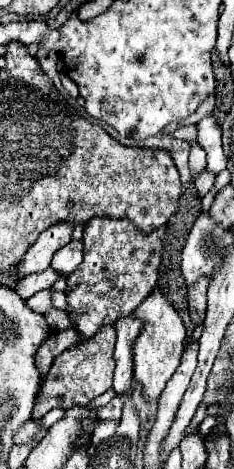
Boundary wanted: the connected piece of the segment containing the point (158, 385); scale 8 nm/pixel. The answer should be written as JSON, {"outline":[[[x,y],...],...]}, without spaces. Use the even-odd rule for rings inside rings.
{"outline":[[[155,288],[153,294],[137,306],[135,318],[139,318],[139,322],[143,322],[143,334],[139,334],[139,338],[135,338],[135,346],[131,346],[135,378],[141,382],[147,398],[159,398],[167,380],[177,370],[181,354],[185,350],[183,348],[183,340],[187,336],[185,326],[177,314],[177,310],[167,302],[167,298],[163,296],[163,292],[159,288]]]}

